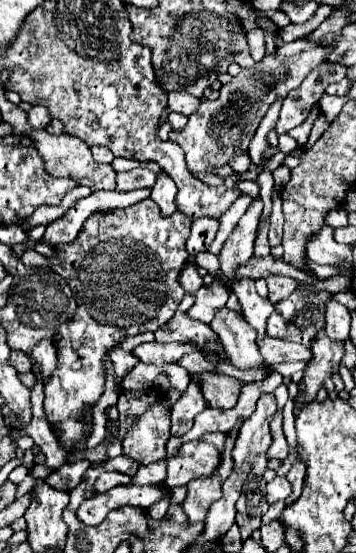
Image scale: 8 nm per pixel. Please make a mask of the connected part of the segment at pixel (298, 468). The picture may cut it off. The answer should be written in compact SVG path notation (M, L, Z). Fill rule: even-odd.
M298 459L294 465L292 465L292 469L288 471L288 481L292 483L292 495L286 499L286 505L292 505L298 497L300 497L300 493L302 493L302 483L304 483L304 473L306 473L306 467L304 467L304 463Z

